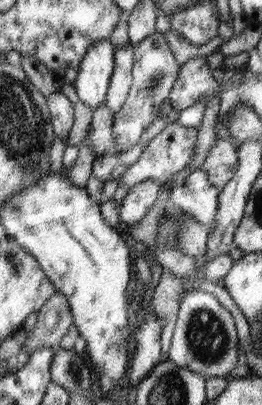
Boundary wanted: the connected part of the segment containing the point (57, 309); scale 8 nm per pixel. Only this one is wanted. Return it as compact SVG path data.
M55 293L38 310L37 322L31 332L27 332L22 348L33 354L42 346L57 348L62 336L73 324L72 314L64 294Z

